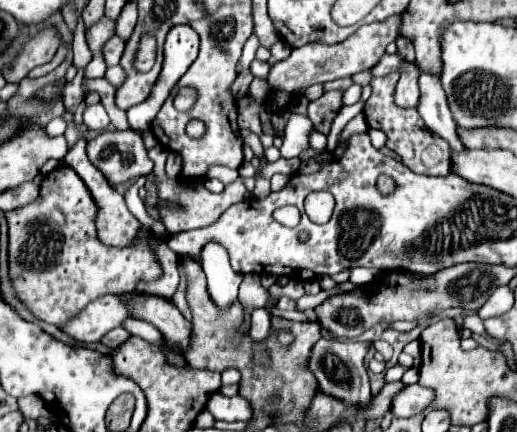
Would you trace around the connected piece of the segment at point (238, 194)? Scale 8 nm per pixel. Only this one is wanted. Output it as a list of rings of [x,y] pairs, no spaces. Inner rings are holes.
[[[156,145],[154,149],[148,151],[150,159],[154,161],[154,183],[156,183],[156,189],[158,189],[158,203],[162,201],[168,201],[168,203],[176,203],[178,209],[172,209],[172,207],[160,207],[160,221],[162,225],[166,227],[166,237],[170,235],[176,235],[180,231],[188,231],[188,229],[198,229],[198,227],[206,227],[206,225],[212,225],[214,221],[218,221],[218,217],[234,203],[238,201],[244,201],[250,197],[250,193],[246,191],[246,187],[242,185],[242,179],[234,181],[232,185],[226,185],[222,193],[214,195],[210,193],[208,189],[204,187],[198,187],[198,189],[190,189],[190,187],[182,187],[178,185],[176,179],[168,179],[166,173],[164,173],[164,161],[166,161],[166,155],[168,155],[168,149],[162,147],[162,145]],[[170,211],[172,213],[172,219],[170,219]]]

